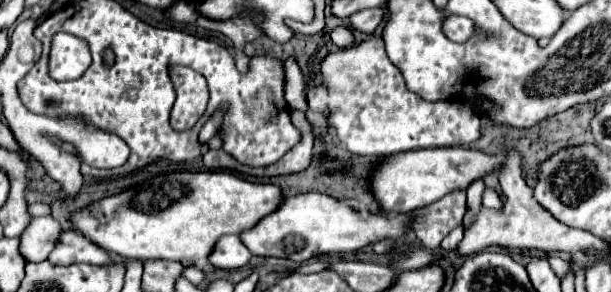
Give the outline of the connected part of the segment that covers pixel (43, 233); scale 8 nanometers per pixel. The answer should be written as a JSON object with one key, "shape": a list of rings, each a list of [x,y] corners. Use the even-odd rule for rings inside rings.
{"shape":[[[37,217],[21,233],[19,251],[25,261],[45,261],[59,239],[59,223],[53,217]]]}

